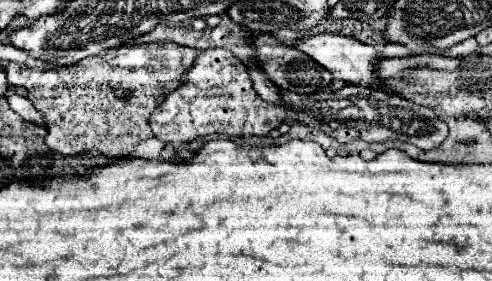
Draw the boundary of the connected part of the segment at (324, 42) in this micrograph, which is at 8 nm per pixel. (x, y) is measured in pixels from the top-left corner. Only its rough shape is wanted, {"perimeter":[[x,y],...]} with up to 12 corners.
{"perimeter":[[336,33],[296,47],[352,85],[378,85],[374,47]]}

